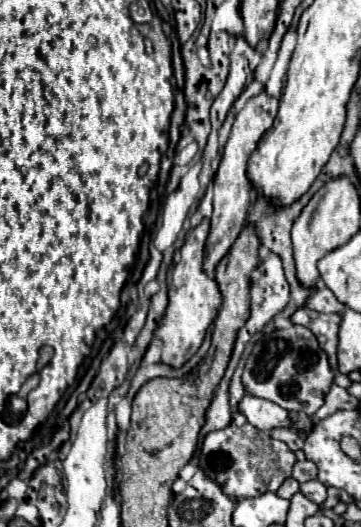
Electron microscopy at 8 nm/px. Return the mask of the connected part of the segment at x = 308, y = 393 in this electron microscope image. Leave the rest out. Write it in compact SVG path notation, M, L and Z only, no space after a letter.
M292 325L290 329L264 335L254 345L242 379L248 393L274 401L288 411L304 411L314 415L322 407L324 395L334 383L334 371L314 333L308 327Z

